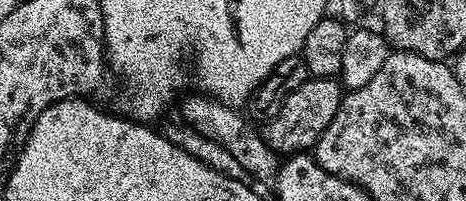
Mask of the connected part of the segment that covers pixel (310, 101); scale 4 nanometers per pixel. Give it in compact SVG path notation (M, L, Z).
M311 77L277 111L273 120L262 126L261 134L267 141L268 147L278 155L294 155L314 150L315 144L325 135L329 123L333 123L333 115L341 107L345 96L345 89L339 86L340 82L334 77Z

